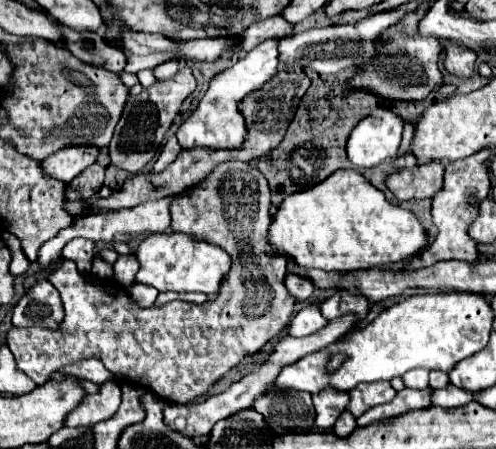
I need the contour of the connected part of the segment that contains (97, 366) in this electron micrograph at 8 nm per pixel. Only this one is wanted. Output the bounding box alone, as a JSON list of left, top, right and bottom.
[59,358,111,384]

